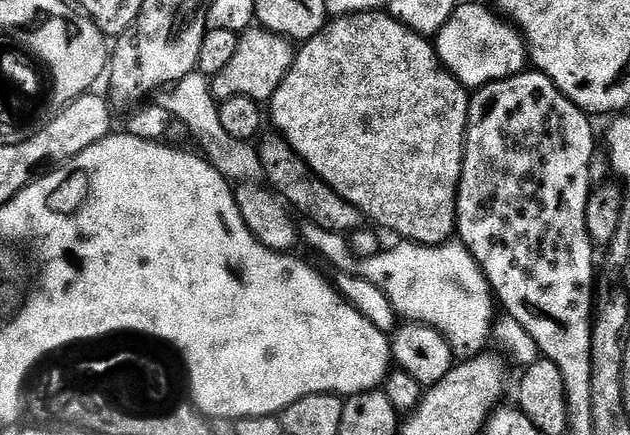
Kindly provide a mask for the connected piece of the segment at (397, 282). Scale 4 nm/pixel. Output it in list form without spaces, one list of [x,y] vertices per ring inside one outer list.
[[[319,225],[305,226],[304,241],[328,264],[335,265],[335,270],[344,273],[354,273],[356,270],[357,276],[368,279],[368,283],[376,283],[376,287],[388,295],[399,318],[432,327],[450,345],[455,358],[479,356],[489,346],[486,344],[492,341],[492,330],[496,325],[496,298],[482,269],[465,245],[398,243],[402,245],[383,248],[375,257],[359,260],[343,234],[324,231],[324,227]]]

